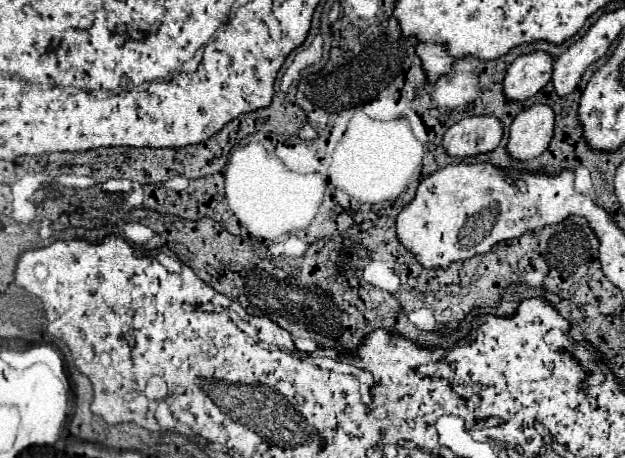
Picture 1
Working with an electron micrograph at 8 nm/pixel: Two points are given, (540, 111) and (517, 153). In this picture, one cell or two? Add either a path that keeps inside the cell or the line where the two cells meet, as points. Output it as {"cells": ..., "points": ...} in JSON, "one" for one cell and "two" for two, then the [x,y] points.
{"cells":"one","points":[[531,133]]}

